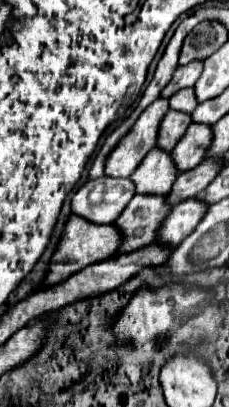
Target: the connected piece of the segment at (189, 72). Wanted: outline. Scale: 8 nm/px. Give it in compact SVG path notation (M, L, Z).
M192 60L190 64L186 66L180 66L172 78L172 82L164 88L162 96L172 96L174 92L178 92L180 88L188 88L188 86L194 86L196 80L200 78L202 74L202 68L204 68L204 60Z

